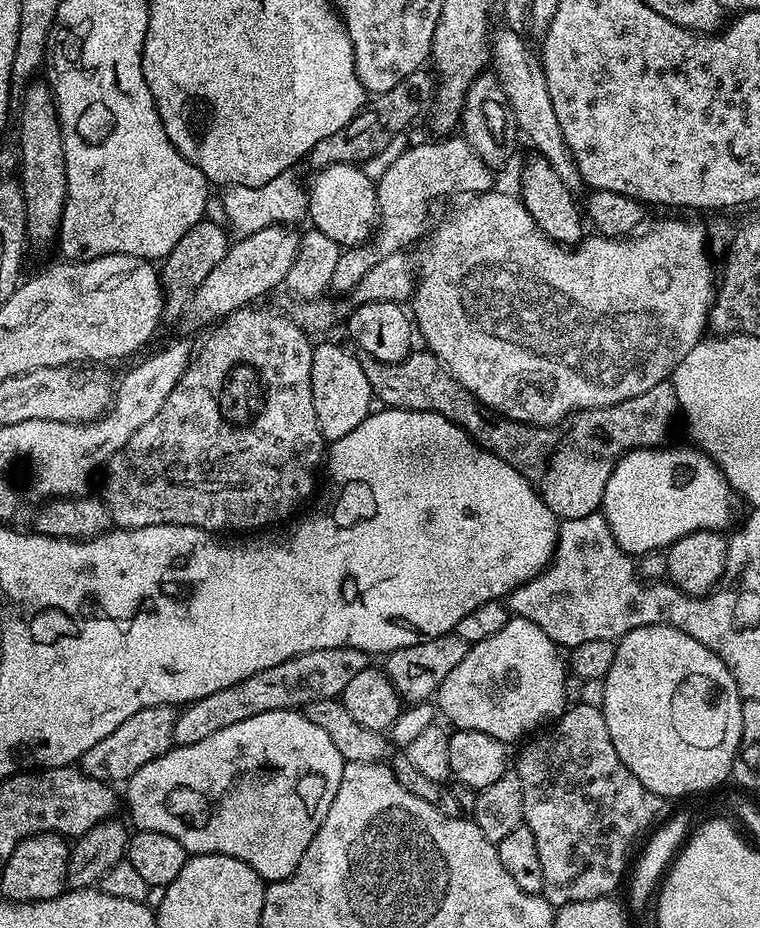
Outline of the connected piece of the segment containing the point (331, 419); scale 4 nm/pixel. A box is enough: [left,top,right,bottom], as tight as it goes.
[310,343,374,441]

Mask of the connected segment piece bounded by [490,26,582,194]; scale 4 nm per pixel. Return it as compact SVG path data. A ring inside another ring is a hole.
M503 26L497 27L490 36L490 64L494 69L498 82L502 82L502 90L514 110L517 129L528 135L539 155L545 156L554 166L558 178L566 182L573 194L582 188L580 171L574 162L574 154L570 154L570 146L566 146L566 138L562 138L562 126L558 126L558 118L554 115L554 102L550 102L550 90L546 86L546 74L535 51L524 45L525 37L519 32L512 32Z

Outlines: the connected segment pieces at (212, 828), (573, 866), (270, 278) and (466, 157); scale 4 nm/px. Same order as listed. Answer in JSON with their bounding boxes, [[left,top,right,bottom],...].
[[126,708,345,882],[514,703,661,906],[178,225,301,332],[331,134,493,293]]

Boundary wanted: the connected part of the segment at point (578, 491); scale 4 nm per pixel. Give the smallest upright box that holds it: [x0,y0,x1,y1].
[538,379,680,520]

